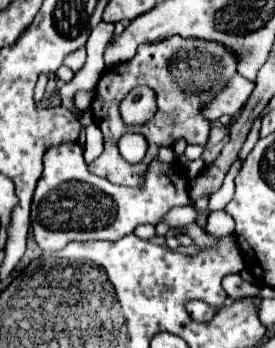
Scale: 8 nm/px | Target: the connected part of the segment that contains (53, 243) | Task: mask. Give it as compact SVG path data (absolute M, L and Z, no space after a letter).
M78 143L50 147L44 157L44 173L32 199L34 239L44 251L60 251L72 241L118 241L134 233L138 225L158 225L172 207L190 205L186 171L178 165L152 161L142 187L112 185L88 171Z

